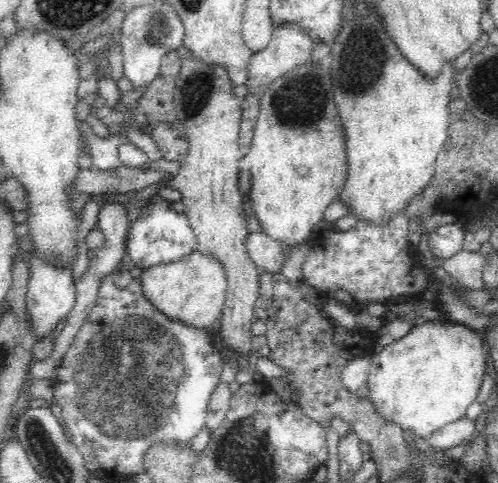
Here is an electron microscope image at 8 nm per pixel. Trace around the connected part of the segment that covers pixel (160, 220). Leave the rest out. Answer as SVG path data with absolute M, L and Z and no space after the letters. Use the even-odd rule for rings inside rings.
M159 194L153 198L154 202L142 209L141 215L131 224L127 233L127 263L142 270L159 264L181 261L184 257L190 256L196 246L196 236L186 215L174 211L171 202L162 199Z

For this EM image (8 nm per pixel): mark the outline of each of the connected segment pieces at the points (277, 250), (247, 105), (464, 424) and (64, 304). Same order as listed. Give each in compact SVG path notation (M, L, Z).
M252 232L244 240L246 252L258 268L263 268L270 274L281 272L284 266L282 257L282 243L261 232Z
M278 26L276 30L273 30L270 42L266 48L260 50L260 52L254 53L250 62L247 64L248 79L244 86L248 88L249 94L241 98L240 109L242 109L242 118L240 118L238 144L241 146L250 146L253 139L253 130L258 120L260 103L262 96L266 94L266 90L286 73L289 73L292 69L300 66L302 63L306 63L313 58L315 52L314 46L312 46L312 39L308 35L303 34L296 26Z
M464 416L451 424L446 424L442 430L434 432L428 438L427 442L430 445L430 449L438 452L465 444L466 441L473 439L478 433L475 421Z
M36 255L28 261L30 276L27 286L26 304L33 326L33 333L36 336L36 340L39 341L52 333L56 326L69 315L75 303L76 291L74 280L72 279L72 270L62 269L58 265L42 261Z

